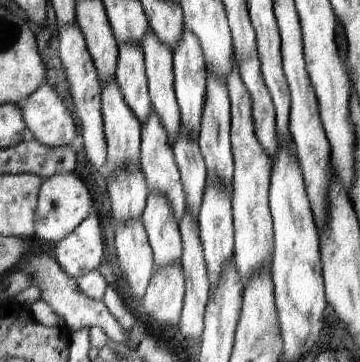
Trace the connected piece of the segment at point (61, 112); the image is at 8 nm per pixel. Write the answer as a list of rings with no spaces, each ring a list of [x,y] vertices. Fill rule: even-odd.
[[[42,84],[21,107],[28,127],[27,136],[49,147],[66,146],[76,138],[72,113],[66,109],[56,89]]]

